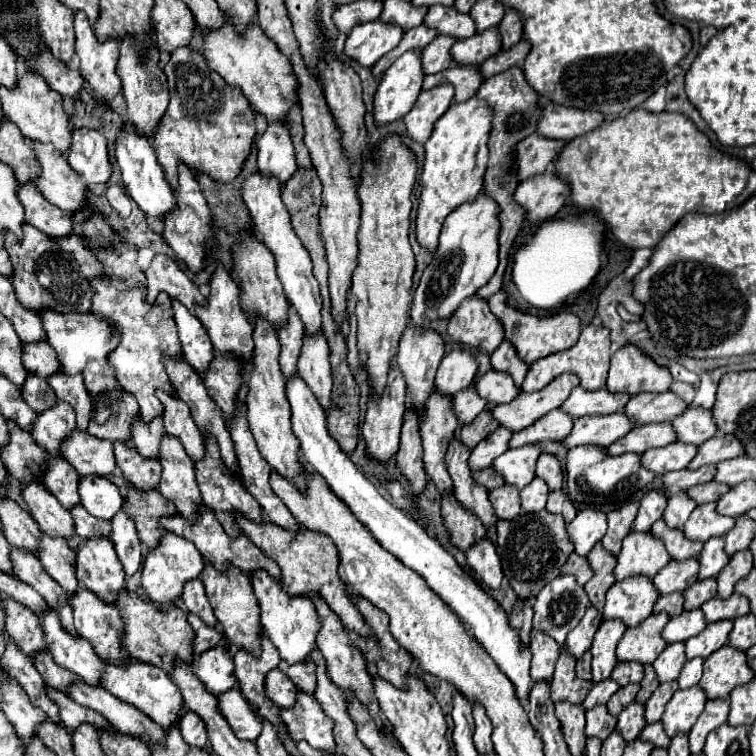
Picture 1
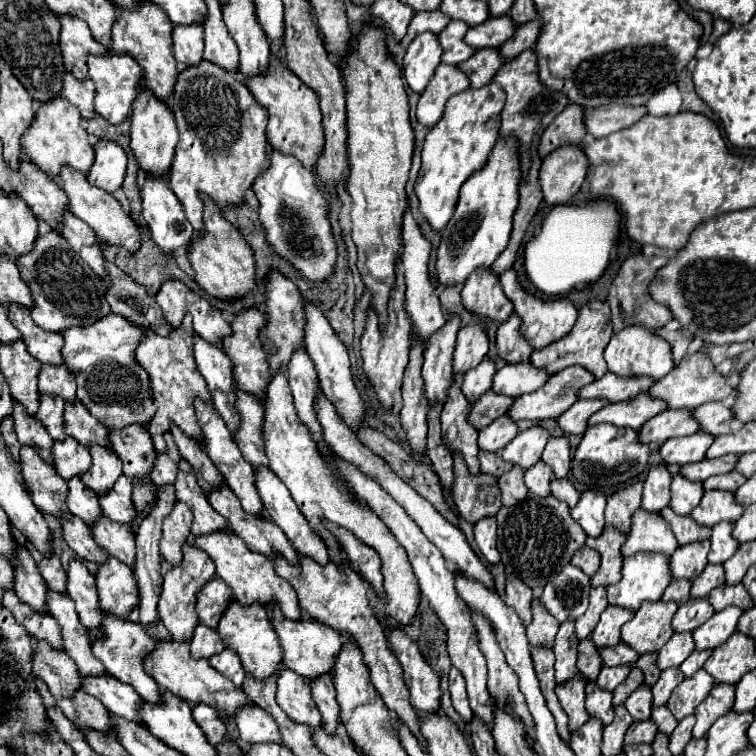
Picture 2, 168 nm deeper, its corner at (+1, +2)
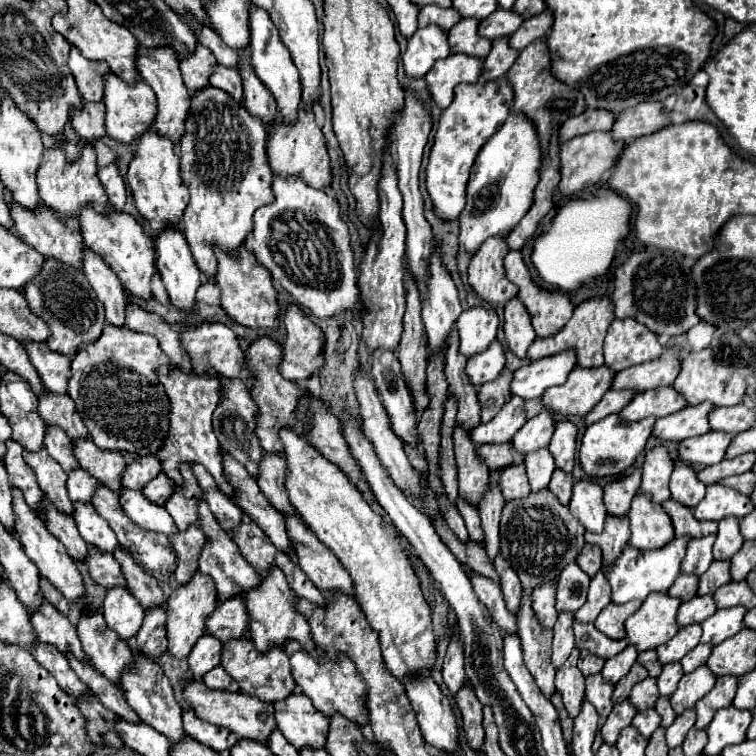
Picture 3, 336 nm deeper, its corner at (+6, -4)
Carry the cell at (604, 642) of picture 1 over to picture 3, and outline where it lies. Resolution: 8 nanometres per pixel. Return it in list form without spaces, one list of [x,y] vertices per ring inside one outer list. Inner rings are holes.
[[[632,600],[626,604],[614,604],[610,602],[600,616],[596,618],[596,628],[600,632],[604,632],[608,638],[626,638],[626,630],[624,630],[624,622],[628,620],[628,616],[632,616],[638,608],[640,608],[640,600]]]

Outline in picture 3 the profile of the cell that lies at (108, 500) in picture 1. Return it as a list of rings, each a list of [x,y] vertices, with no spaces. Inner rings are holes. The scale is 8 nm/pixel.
[[[124,488],[120,502],[122,502],[122,508],[126,510],[126,516],[130,520],[134,520],[138,526],[142,526],[146,530],[162,532],[166,536],[178,534],[178,528],[176,528],[172,516],[164,510],[164,506],[150,502],[142,492]]]

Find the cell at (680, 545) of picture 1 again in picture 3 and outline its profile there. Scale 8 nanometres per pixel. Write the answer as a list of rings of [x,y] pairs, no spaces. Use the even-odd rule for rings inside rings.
[[[672,498],[666,500],[664,504],[664,510],[670,514],[672,522],[674,522],[674,530],[676,530],[676,536],[692,536],[692,538],[702,538],[702,536],[708,536],[708,534],[714,534],[718,530],[718,524],[716,522],[698,522],[692,514],[690,508],[686,508],[684,504],[680,502],[674,502]]]

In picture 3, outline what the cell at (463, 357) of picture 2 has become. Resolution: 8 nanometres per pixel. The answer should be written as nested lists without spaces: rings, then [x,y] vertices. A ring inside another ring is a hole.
[[[474,306],[460,314],[456,326],[460,332],[460,352],[472,356],[482,352],[496,338],[498,312],[492,306]]]

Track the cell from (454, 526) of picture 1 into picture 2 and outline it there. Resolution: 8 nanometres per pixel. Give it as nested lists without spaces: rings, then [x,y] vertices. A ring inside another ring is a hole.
[[[455,456],[455,464],[453,464],[451,496],[457,514],[465,518],[469,524],[477,524],[481,518],[495,516],[501,508],[497,478],[487,474],[471,476],[463,460],[459,460],[459,456]],[[481,488],[483,488],[483,498],[479,498]]]

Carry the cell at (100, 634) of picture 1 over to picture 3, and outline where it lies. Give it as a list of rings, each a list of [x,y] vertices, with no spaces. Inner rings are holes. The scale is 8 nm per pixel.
[[[136,656],[134,666],[130,666],[130,670],[126,670],[126,674],[122,676],[122,688],[124,688],[126,700],[130,702],[130,706],[134,706],[138,716],[148,726],[152,726],[156,732],[170,738],[170,742],[182,742],[186,738],[186,732],[182,730],[182,708],[176,702],[174,690],[168,682],[166,674],[162,672],[160,664],[148,660],[144,656]]]

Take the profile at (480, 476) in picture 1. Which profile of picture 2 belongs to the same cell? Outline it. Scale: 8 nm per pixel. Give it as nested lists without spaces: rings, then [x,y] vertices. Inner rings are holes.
[[[479,452],[479,462],[481,462],[481,472],[491,474],[495,478],[499,478],[501,474],[505,474],[513,468],[513,464],[499,460],[499,454],[493,454],[493,452]]]

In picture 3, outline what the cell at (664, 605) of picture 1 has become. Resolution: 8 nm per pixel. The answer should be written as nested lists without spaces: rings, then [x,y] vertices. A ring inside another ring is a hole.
[[[680,574],[668,590],[672,596],[680,600],[690,600],[698,592],[698,576],[696,574]]]

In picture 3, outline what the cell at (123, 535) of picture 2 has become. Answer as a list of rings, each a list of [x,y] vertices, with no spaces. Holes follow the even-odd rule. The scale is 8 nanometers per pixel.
[[[118,548],[114,552],[114,558],[120,562],[124,578],[128,582],[128,590],[138,598],[138,602],[142,604],[144,610],[150,608],[164,608],[166,598],[158,586],[156,578],[150,578],[150,574],[142,574],[142,568],[134,562],[134,558],[130,558],[130,554],[126,554],[126,550]]]

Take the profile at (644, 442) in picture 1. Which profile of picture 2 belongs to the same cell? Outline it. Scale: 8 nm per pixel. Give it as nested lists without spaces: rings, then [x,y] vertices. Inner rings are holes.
[[[661,412],[657,416],[653,416],[651,420],[647,420],[637,436],[639,442],[643,444],[663,444],[663,440],[669,440],[673,436],[689,436],[695,434],[699,430],[699,426],[695,426],[695,422],[691,420],[691,412]]]

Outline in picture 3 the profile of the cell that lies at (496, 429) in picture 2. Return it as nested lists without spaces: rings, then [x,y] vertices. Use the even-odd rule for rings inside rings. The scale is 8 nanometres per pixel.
[[[514,396],[502,406],[502,410],[486,424],[478,424],[470,438],[476,444],[500,444],[510,442],[512,436],[518,432],[518,428],[526,422],[526,408],[524,398]]]

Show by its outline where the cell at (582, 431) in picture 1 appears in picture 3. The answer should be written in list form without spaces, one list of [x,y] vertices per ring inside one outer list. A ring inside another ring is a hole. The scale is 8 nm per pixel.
[[[660,386],[646,392],[640,392],[622,412],[624,422],[636,422],[648,416],[668,416],[686,408],[686,398],[676,392],[672,386]]]

